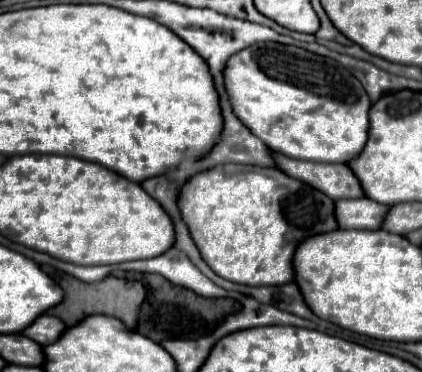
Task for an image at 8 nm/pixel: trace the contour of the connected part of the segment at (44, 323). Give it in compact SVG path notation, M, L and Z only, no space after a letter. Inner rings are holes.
M42 314L40 318L34 320L34 324L24 328L22 334L32 340L38 340L40 346L46 346L46 344L52 344L54 340L58 340L62 332L64 332L62 320L58 320L56 316ZM54 334L58 334L58 336L54 336Z

